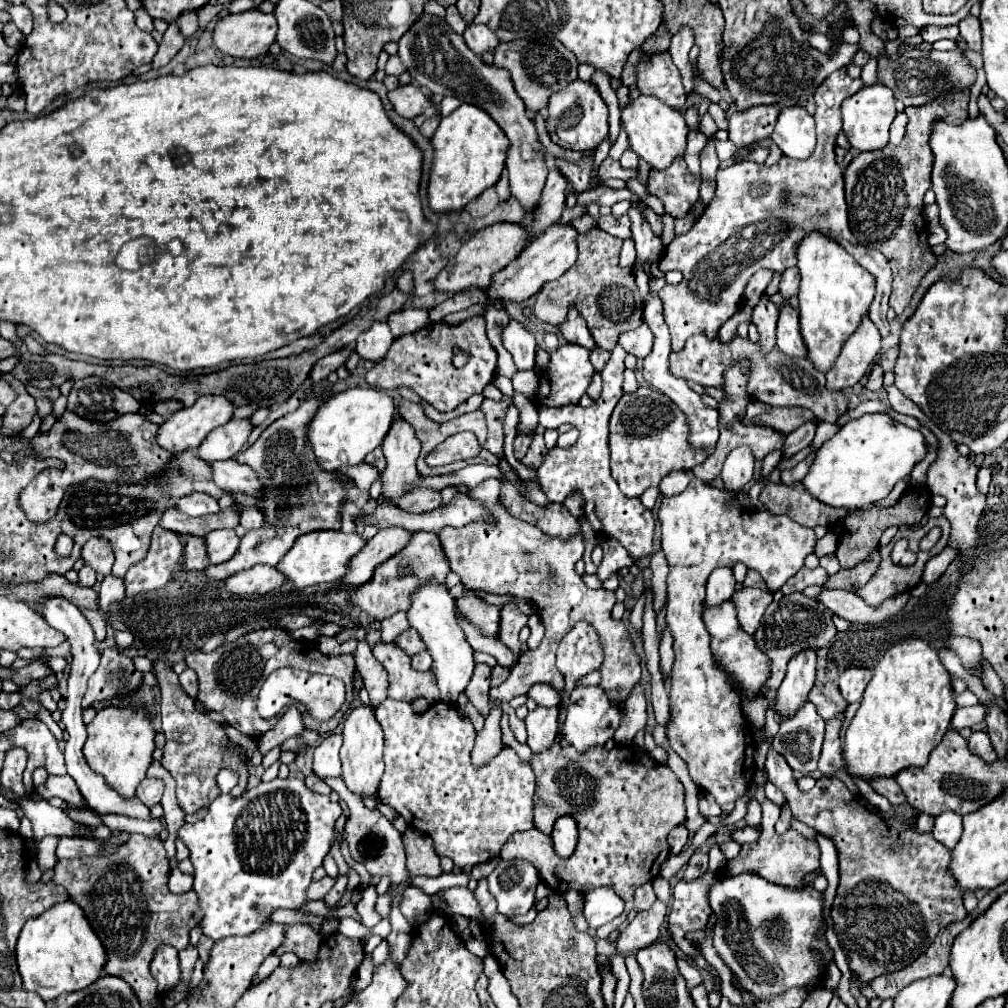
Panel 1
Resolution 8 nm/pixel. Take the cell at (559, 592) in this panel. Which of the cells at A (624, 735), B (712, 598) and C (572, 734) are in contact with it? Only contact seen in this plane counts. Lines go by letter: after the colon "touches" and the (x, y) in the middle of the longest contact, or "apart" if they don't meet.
A: touches (630, 692)
B: apart
C: touches (608, 696)

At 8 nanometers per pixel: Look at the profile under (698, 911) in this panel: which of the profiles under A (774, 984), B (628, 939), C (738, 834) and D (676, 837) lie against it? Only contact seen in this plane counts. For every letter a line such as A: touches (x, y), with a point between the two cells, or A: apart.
A: touches (708, 894)
B: touches (667, 913)
C: apart
D: apart

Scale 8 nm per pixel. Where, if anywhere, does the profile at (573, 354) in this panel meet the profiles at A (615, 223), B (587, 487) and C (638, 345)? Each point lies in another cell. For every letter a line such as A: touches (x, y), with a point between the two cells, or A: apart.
A: apart
B: touches (558, 406)
C: apart

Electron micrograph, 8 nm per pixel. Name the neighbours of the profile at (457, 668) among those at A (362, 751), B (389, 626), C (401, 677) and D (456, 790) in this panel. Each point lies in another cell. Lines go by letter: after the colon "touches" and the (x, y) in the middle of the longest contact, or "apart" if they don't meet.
A: apart
B: touches (407, 619)
C: touches (437, 688)
D: touches (446, 701)

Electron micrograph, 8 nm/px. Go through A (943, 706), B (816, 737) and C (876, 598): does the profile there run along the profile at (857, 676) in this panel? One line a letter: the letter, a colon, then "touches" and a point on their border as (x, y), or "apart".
A: touches (867, 685)
B: apart
C: apart

